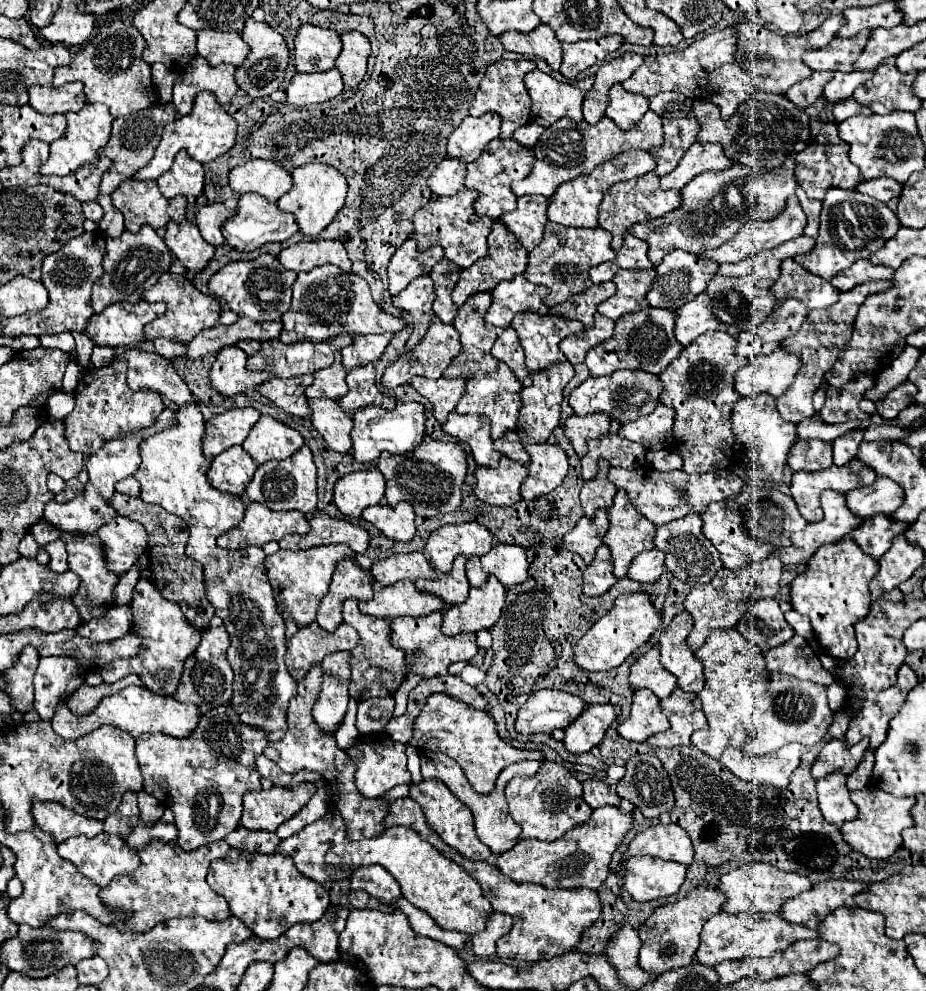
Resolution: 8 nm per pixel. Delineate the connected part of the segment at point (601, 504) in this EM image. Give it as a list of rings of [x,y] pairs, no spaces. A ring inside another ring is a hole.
[[[601,459],[597,477],[585,481],[581,489],[581,507],[587,517],[593,517],[597,509],[609,509],[613,503],[617,487],[607,479],[607,473],[609,473],[609,461]]]

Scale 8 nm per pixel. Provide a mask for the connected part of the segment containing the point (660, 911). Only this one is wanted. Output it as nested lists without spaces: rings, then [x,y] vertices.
[[[695,887],[689,891],[683,899],[675,903],[667,903],[657,907],[651,917],[639,927],[639,937],[643,941],[643,947],[639,951],[639,963],[645,967],[645,971],[653,971],[655,975],[661,975],[669,969],[685,967],[691,963],[697,947],[699,947],[699,935],[703,929],[703,923],[721,911],[721,905],[725,903],[725,895],[717,887]]]

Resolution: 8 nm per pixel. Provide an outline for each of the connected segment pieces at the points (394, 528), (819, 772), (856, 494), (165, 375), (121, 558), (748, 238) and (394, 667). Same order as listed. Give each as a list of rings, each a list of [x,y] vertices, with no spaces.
[[[405,501],[397,505],[373,505],[361,515],[393,541],[411,541],[415,535],[415,513]]]
[[[845,739],[833,741],[833,749],[819,755],[815,765],[811,767],[811,773],[815,779],[821,779],[837,769],[843,771],[845,775],[849,775],[851,771],[855,771],[857,763],[861,761],[861,757],[867,749],[869,749],[869,739],[861,739],[855,745],[849,745]]]
[[[879,477],[873,485],[859,487],[847,493],[849,509],[861,515],[863,519],[873,517],[875,513],[893,515],[893,511],[901,507],[903,501],[905,501],[903,487],[889,477]]]
[[[125,349],[125,353],[119,353],[113,361],[125,361],[129,365],[127,369],[127,385],[133,391],[139,389],[151,389],[155,393],[161,393],[181,405],[177,411],[177,427],[169,429],[167,433],[155,433],[149,439],[141,441],[141,467],[135,475],[135,479],[141,483],[141,499],[145,503],[155,503],[167,509],[169,513],[185,519],[189,527],[189,543],[187,543],[187,555],[203,565],[205,573],[205,587],[211,605],[215,607],[215,615],[223,619],[223,625],[231,637],[231,647],[227,649],[227,659],[233,667],[235,679],[233,679],[233,709],[241,715],[241,721],[245,721],[251,727],[261,727],[267,729],[269,741],[279,741],[285,731],[287,731],[287,721],[285,721],[285,707],[289,699],[297,693],[297,683],[289,675],[285,667],[285,623],[275,611],[275,601],[273,601],[273,591],[269,587],[269,581],[265,579],[265,567],[263,559],[265,553],[263,549],[241,549],[241,551],[225,551],[217,547],[215,539],[223,533],[239,524],[245,513],[245,505],[241,497],[225,493],[215,489],[209,479],[207,479],[207,469],[211,465],[211,459],[203,455],[203,435],[205,435],[205,423],[203,417],[199,415],[199,409],[195,405],[195,399],[191,397],[191,391],[187,383],[179,377],[177,369],[173,363],[157,353],[145,353],[141,349]]]
[[[117,515],[111,523],[101,525],[97,535],[101,543],[105,543],[109,567],[113,567],[117,575],[125,573],[147,547],[145,529],[139,523],[121,515]]]
[[[793,197],[793,199],[789,199],[789,203],[785,205],[785,211],[781,211],[781,215],[779,215],[777,219],[773,219],[773,221],[749,221],[749,223],[745,223],[745,225],[735,233],[733,239],[729,239],[727,243],[723,243],[723,245],[717,247],[717,249],[705,251],[703,257],[715,259],[717,263],[737,263],[737,261],[749,257],[749,255],[755,253],[755,251],[773,249],[773,247],[777,247],[777,245],[781,245],[781,243],[785,243],[785,241],[789,241],[789,239],[793,239],[793,237],[799,237],[799,235],[803,233],[805,225],[807,225],[805,213],[803,213],[803,209],[801,209],[797,197]]]
[[[355,599],[345,601],[343,619],[359,633],[359,643],[355,649],[351,649],[351,661],[349,661],[351,697],[355,697],[357,701],[371,699],[371,697],[391,697],[399,689],[401,681],[405,679],[405,653],[391,643],[391,621],[361,613]]]

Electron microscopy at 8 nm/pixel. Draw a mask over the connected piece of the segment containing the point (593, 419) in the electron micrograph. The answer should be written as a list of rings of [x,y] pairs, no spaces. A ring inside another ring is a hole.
[[[591,413],[591,415],[571,415],[565,419],[565,435],[571,439],[575,453],[581,457],[587,453],[587,439],[589,437],[601,437],[609,431],[609,415],[605,413]]]

